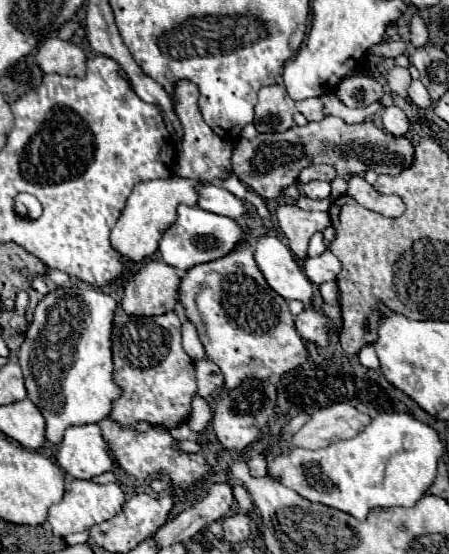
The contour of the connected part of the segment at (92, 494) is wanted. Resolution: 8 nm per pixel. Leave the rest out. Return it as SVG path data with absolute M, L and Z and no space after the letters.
M72 480L70 488L64 492L64 498L50 506L48 524L56 536L68 536L74 532L90 530L94 524L100 524L112 518L124 504L124 492L118 484L94 484L90 480Z

